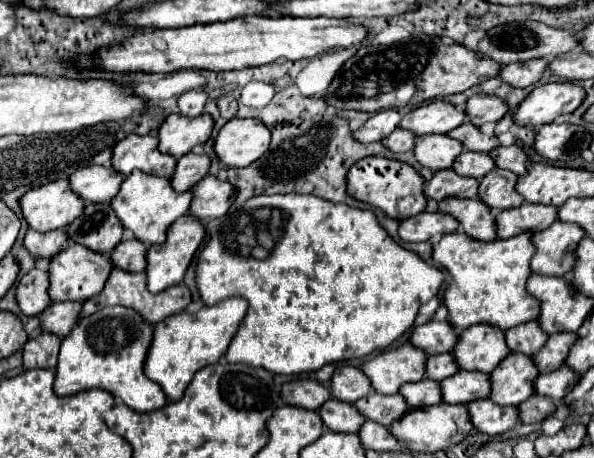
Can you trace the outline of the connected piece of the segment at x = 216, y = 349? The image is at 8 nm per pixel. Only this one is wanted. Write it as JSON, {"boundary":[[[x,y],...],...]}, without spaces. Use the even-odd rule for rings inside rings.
{"boundary":[[[231,297],[221,303],[215,303],[211,307],[201,307],[197,313],[181,311],[177,315],[171,315],[155,325],[155,335],[151,349],[147,353],[145,361],[145,375],[159,383],[169,397],[169,401],[177,401],[183,397],[183,391],[191,383],[193,375],[219,361],[235,333],[239,331],[239,325],[247,313],[249,303],[243,297]]]}

